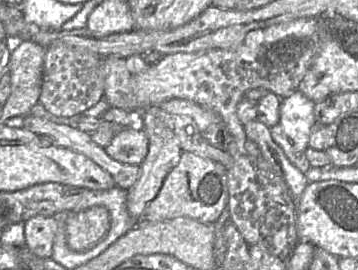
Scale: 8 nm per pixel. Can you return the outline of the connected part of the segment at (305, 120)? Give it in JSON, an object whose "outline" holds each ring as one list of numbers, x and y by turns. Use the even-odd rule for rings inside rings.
{"outline":[[299,90,281,98,279,122,270,128,272,139,282,148,290,162,305,173,310,167,305,151,309,147,312,126,317,122,314,115,315,102]]}

